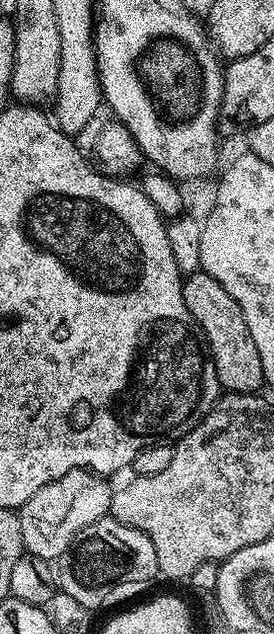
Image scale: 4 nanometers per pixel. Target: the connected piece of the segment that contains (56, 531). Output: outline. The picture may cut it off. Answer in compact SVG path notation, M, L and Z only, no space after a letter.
M78 468L37 490L17 512L24 551L48 562L62 557L81 529L104 519L110 513L114 491L108 484L110 483L104 477L96 475L90 469Z

